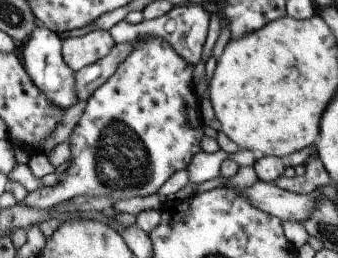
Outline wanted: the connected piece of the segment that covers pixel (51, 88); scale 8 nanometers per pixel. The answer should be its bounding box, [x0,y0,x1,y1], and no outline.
[23,27,78,109]

